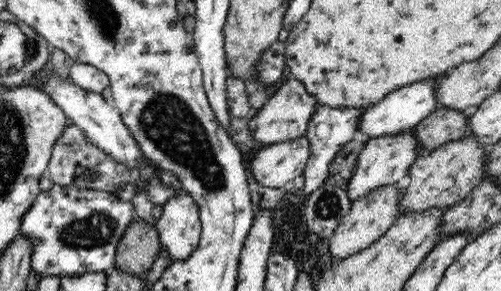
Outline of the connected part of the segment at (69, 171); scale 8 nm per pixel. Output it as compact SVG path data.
M72 123L62 131L62 136L54 144L47 171L54 185L74 186L109 193L114 192L116 188L120 188L122 184L128 184L132 181L131 170L126 165L118 163L112 156L97 148L85 136L84 131Z

